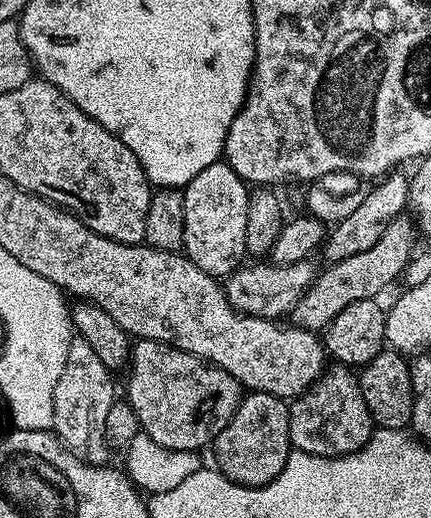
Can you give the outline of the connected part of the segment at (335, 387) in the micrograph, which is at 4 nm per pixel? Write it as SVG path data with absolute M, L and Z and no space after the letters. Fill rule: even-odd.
M334 365L303 394L290 403L290 445L316 457L340 457L359 451L376 430L361 395L359 376L345 365ZM334 367L334 368L333 368Z

